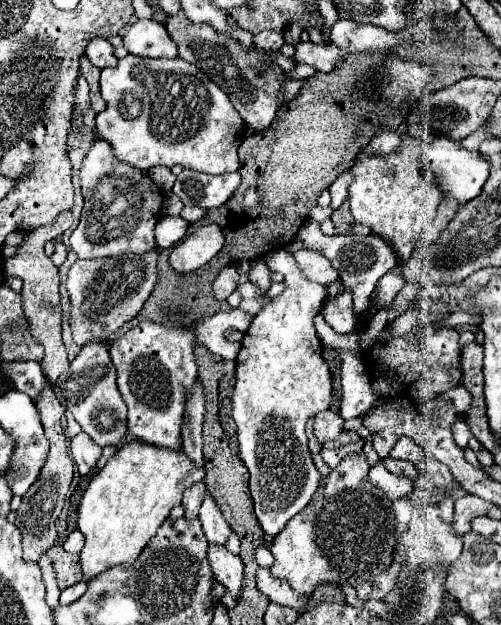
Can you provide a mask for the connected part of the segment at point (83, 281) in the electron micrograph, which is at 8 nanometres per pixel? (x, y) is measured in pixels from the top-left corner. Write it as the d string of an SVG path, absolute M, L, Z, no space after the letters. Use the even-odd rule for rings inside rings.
M150 250L140 256L128 254L100 260L78 260L70 268L66 280L70 296L70 330L72 340L80 348L92 342L104 344L108 336L138 316L156 284L156 258L156 250Z

